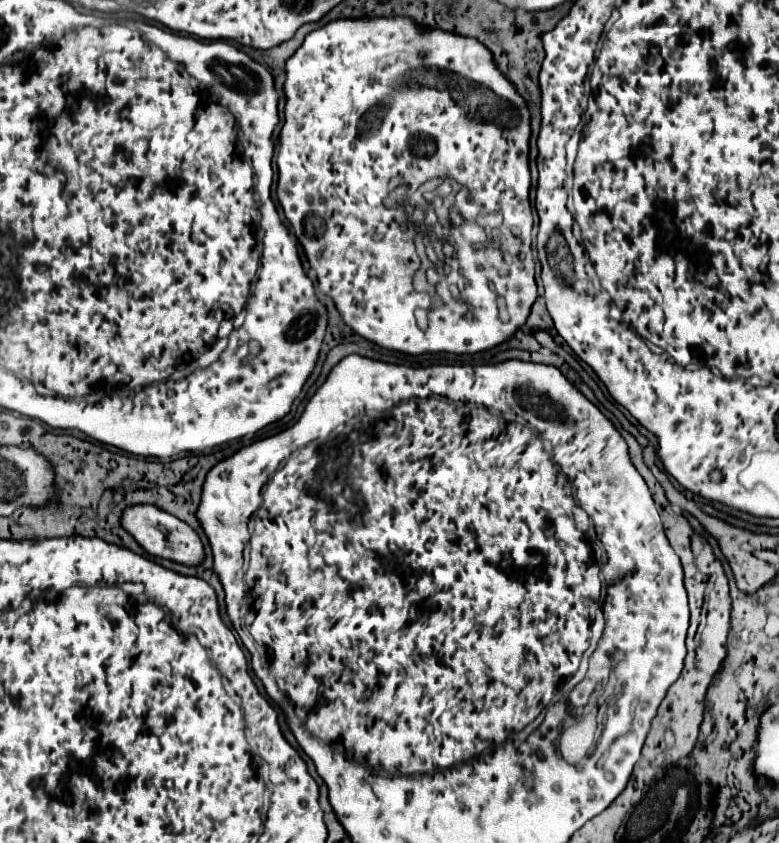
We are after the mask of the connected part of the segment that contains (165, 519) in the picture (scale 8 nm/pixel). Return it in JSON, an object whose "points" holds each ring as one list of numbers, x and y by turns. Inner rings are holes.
{"points":[[140,504,140,506,132,506,128,508,128,512,124,512,122,516,124,520,124,528,128,528,128,532,136,538,136,542,142,544,142,548,156,558,166,558,184,566,200,566,206,558,204,554,204,546,200,536,180,518,156,508,156,506,148,506,148,504]]}

